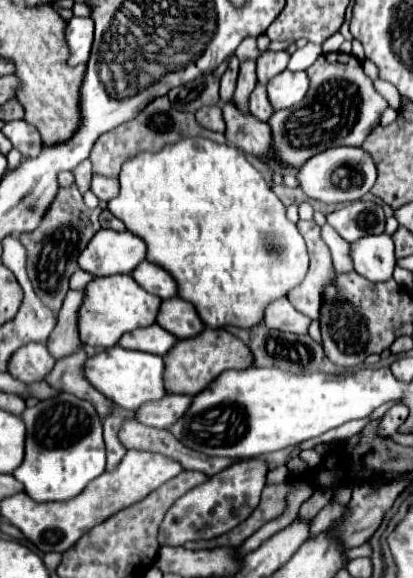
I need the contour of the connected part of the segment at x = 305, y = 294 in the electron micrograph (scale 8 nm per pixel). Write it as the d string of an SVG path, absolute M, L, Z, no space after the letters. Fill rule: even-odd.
M299 221L299 231L307 243L311 265L307 277L295 291L291 291L289 301L297 311L307 315L309 319L319 319L319 309L323 303L323 289L335 283L335 269L331 263L329 247L321 239L321 227L313 221Z

